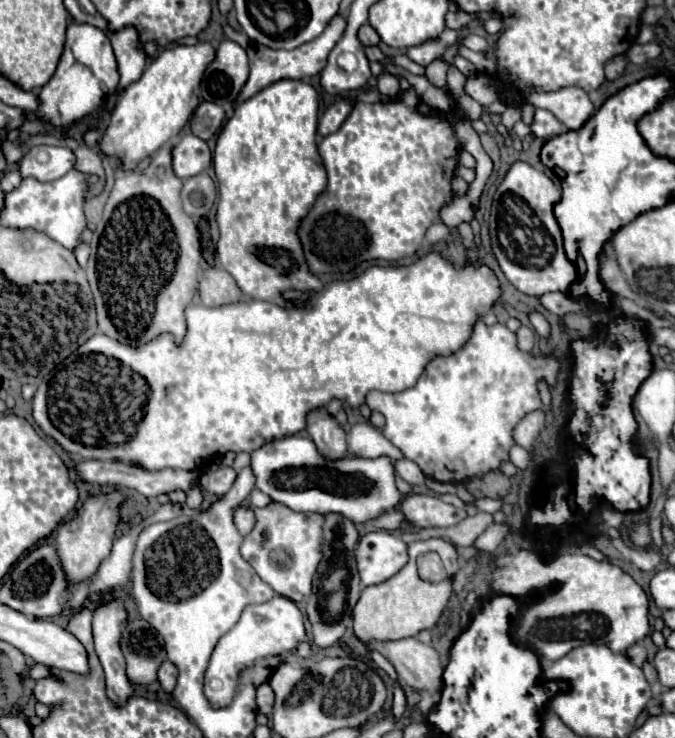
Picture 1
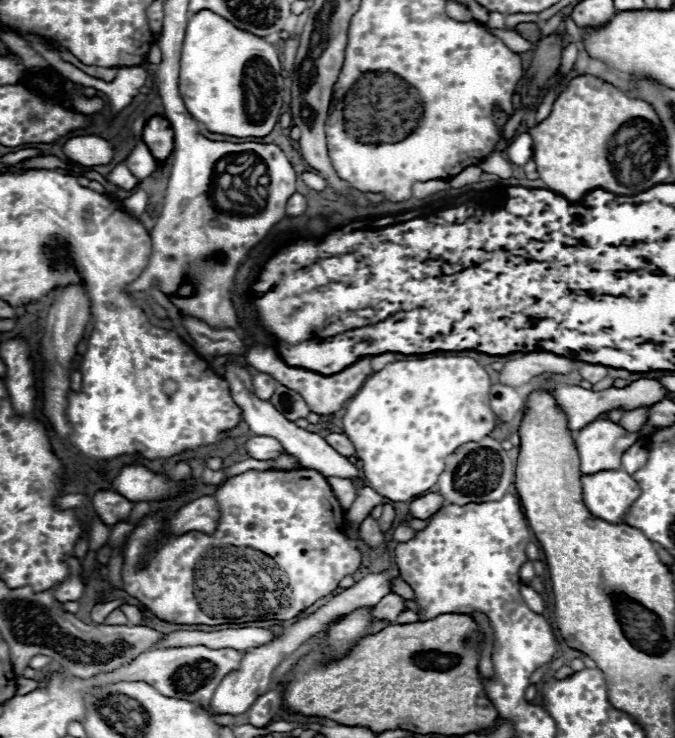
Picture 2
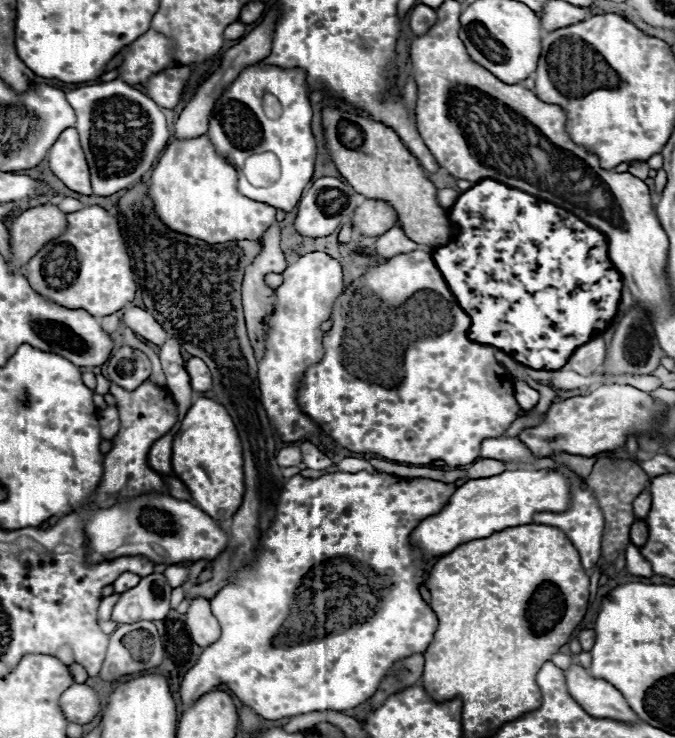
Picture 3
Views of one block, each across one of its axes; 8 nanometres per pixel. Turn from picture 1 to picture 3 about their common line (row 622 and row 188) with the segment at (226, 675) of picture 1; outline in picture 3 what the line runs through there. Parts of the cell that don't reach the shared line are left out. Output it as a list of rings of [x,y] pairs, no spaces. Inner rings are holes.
[[[250,64],[238,74],[238,78],[216,100],[210,122],[208,122],[208,138],[212,146],[216,148],[216,152],[236,168],[238,192],[242,196],[252,198],[256,202],[270,204],[286,212],[290,212],[298,204],[302,190],[312,180],[314,162],[316,162],[316,140],[310,128],[312,106],[310,106],[308,96],[310,92],[308,92],[304,70]],[[266,94],[274,94],[280,100],[280,106],[282,106],[280,118],[268,118],[264,114],[262,98]],[[262,152],[274,152],[278,156],[280,176],[278,180],[274,180],[274,184],[256,188],[246,180],[242,168],[248,156],[262,154]]]

